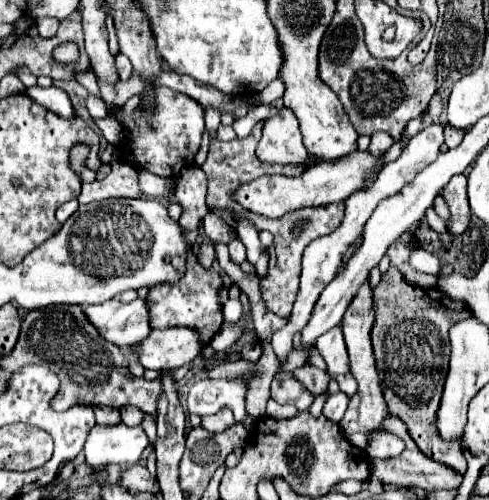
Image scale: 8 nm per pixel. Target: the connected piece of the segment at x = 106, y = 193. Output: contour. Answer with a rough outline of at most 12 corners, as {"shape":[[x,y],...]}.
{"shape":[[111,164],[111,174],[83,182],[79,204],[143,198],[137,170]]}

